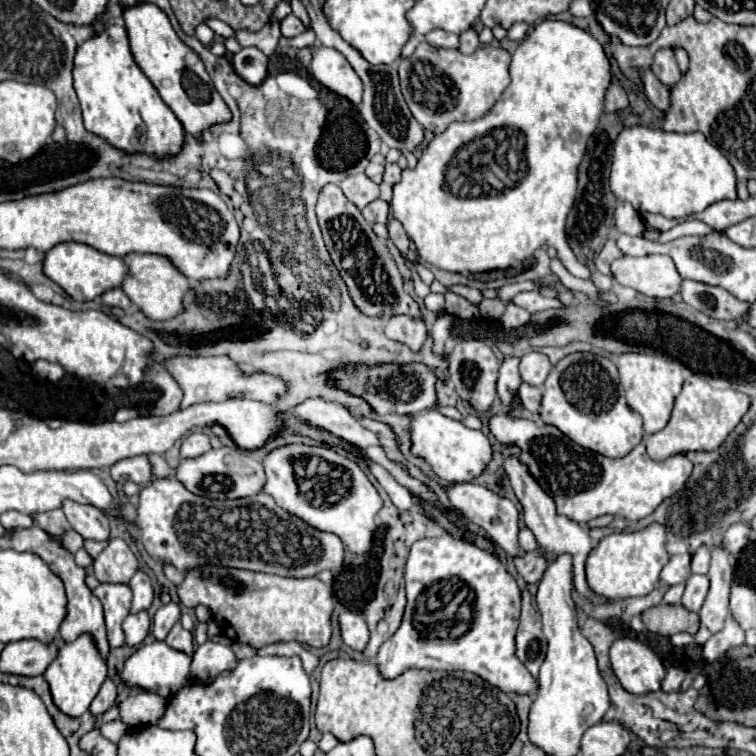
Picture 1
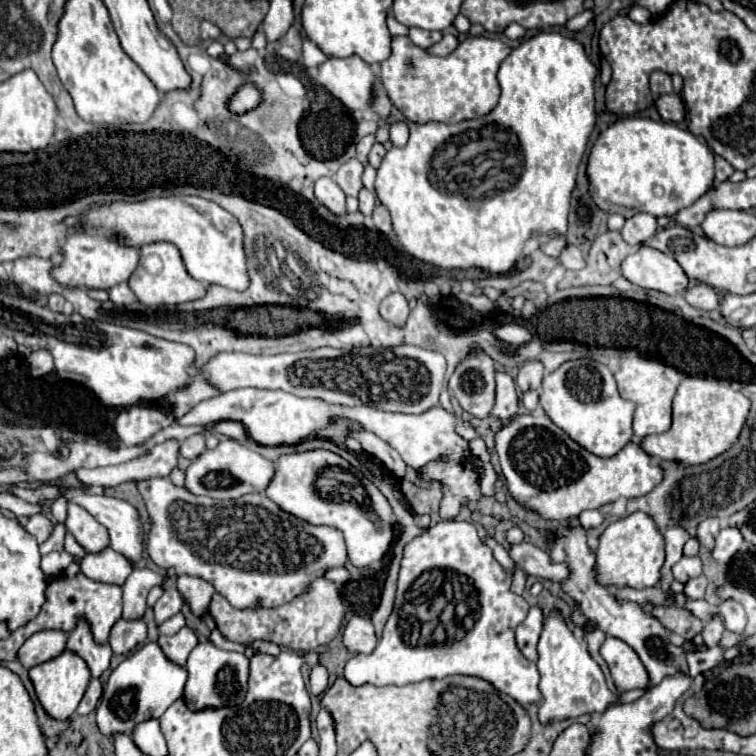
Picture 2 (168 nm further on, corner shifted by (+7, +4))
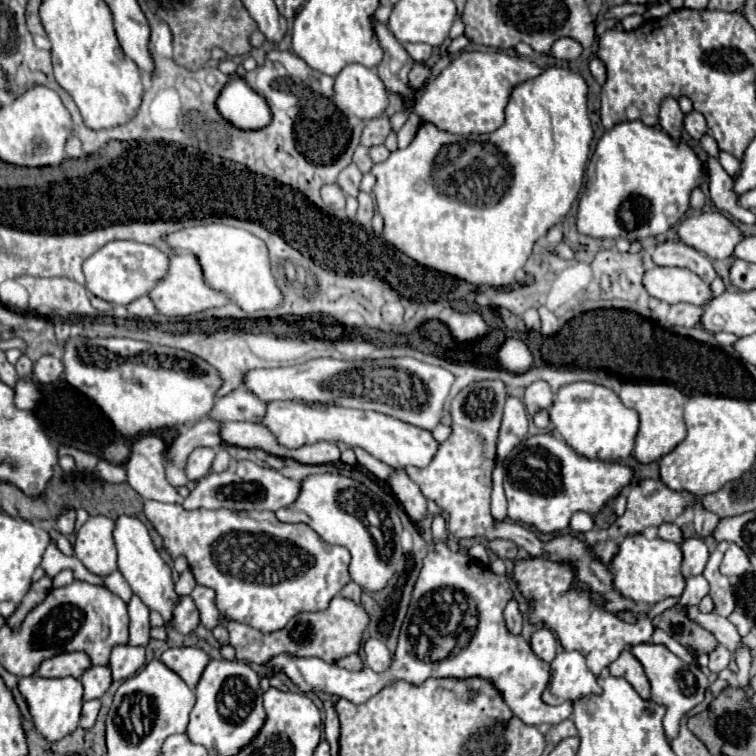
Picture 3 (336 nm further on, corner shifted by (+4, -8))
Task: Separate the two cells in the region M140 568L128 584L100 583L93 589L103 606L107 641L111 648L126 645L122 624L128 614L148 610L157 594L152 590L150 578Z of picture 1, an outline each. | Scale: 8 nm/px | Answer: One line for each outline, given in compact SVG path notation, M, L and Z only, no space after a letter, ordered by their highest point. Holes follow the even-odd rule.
M140 568L134 573L132 579L128 581L128 586L132 592L131 613L148 610L157 594L157 590L152 590L152 582L150 578L143 572L144 568Z
M100 583L93 589L94 595L103 606L107 641L111 648L126 645L122 624L131 613L132 592L128 584Z

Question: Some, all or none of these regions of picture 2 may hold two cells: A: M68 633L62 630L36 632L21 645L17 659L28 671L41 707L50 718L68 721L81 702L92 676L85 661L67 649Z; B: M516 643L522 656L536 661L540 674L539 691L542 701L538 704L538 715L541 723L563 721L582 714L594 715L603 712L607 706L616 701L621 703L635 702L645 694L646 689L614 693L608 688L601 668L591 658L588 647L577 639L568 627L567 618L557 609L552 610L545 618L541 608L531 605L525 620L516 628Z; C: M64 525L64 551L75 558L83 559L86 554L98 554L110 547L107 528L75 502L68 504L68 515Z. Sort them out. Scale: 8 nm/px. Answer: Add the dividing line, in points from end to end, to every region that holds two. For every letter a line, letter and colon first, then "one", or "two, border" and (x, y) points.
A: two, border (66, 649), (51, 659), (34, 665), (28, 671)
B: two, border (546, 618), (536, 647), (537, 660)
C: two, border (66, 531), (70, 533), (86, 553)

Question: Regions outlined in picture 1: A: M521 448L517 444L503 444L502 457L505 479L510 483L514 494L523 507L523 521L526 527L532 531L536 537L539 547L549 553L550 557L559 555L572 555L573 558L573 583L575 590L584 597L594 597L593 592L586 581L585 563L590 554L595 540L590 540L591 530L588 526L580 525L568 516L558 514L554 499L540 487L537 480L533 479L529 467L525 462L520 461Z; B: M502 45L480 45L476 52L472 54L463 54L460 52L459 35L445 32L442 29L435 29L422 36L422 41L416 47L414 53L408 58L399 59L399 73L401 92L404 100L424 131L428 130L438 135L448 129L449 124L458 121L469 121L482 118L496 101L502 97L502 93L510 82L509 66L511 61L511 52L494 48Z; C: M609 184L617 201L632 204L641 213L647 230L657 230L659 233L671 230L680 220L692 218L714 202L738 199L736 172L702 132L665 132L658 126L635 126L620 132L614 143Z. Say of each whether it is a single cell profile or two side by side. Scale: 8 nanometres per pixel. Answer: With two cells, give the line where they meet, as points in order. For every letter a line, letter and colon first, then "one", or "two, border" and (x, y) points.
A: one
B: two, border (422, 40), (428, 41), (437, 47), (458, 49)
C: two, border (641, 213), (644, 211), (659, 213), (665, 217), (677, 218), (679, 220)

